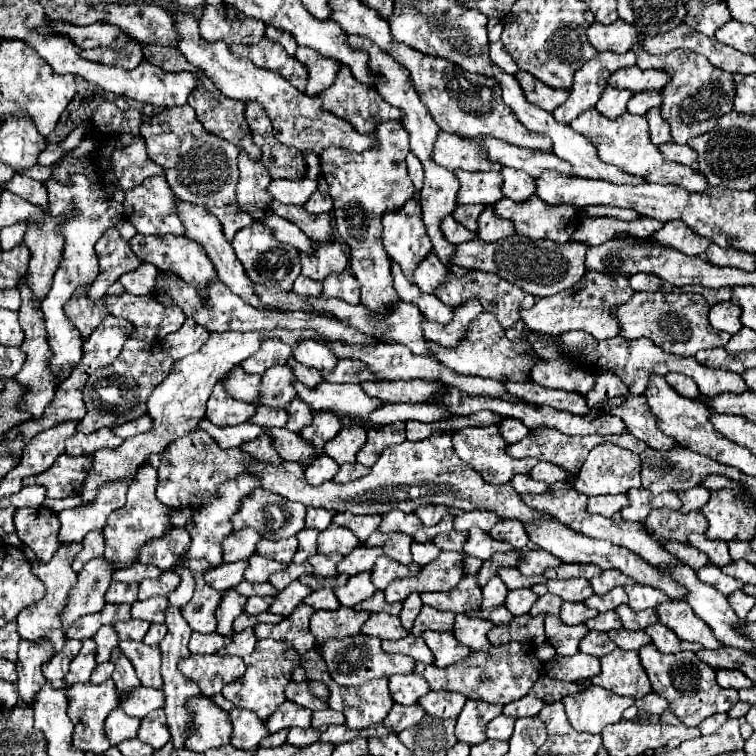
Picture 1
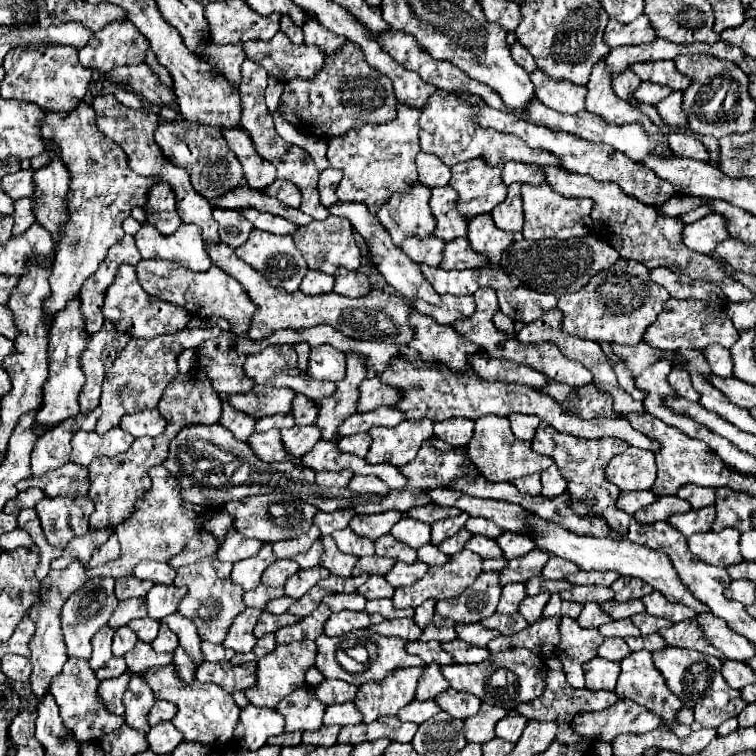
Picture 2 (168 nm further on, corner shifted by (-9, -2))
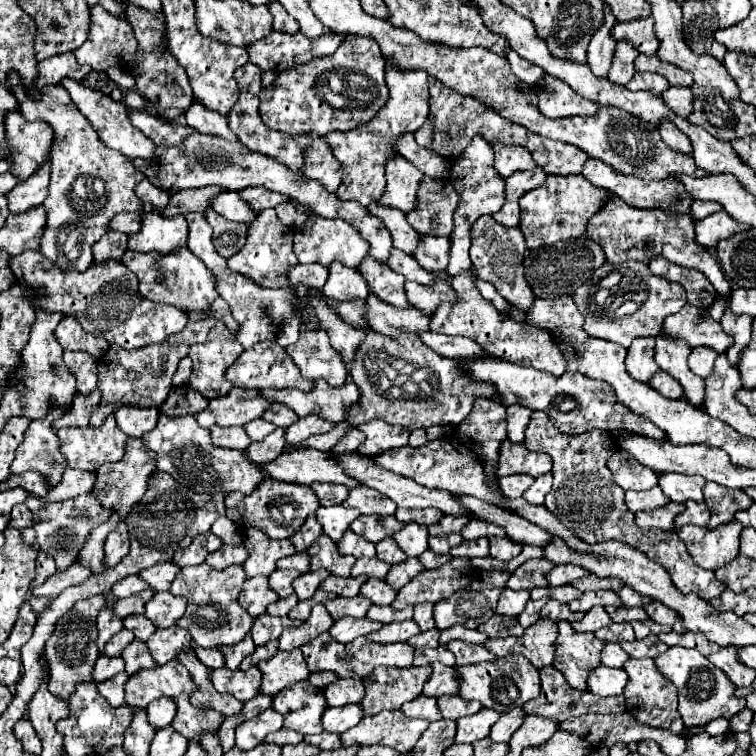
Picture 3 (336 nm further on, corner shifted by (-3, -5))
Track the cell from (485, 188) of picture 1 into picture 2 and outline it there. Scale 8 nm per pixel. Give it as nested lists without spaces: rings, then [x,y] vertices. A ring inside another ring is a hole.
[[[479,159],[475,161],[467,161],[467,163],[459,163],[455,167],[451,167],[451,181],[449,185],[457,191],[457,211],[469,219],[473,215],[479,213],[489,213],[495,205],[503,203],[505,195],[507,195],[507,185],[501,179],[501,169],[503,167],[487,167],[485,163],[479,163]]]

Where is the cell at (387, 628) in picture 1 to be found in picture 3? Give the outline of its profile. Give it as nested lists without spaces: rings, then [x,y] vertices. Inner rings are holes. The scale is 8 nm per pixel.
[[[407,620],[401,624],[385,624],[381,630],[369,634],[367,638],[371,642],[379,642],[379,644],[393,644],[393,642],[407,642],[411,636],[419,634],[419,626],[415,620]]]

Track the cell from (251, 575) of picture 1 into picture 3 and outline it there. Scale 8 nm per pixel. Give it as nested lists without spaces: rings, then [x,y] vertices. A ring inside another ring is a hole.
[[[275,570],[271,576],[269,576],[269,586],[271,590],[275,590],[281,598],[287,598],[293,594],[293,580],[297,578],[297,570]]]

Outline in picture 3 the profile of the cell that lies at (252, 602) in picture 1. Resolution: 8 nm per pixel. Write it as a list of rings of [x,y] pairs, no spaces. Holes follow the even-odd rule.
[[[291,594],[289,598],[281,598],[279,602],[269,604],[269,606],[267,606],[267,612],[269,612],[271,616],[287,616],[289,610],[291,610],[297,602],[299,602],[299,598],[297,598],[295,594]]]

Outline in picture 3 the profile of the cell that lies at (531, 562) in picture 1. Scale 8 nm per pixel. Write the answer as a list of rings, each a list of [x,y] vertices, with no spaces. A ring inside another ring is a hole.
[[[559,564],[551,570],[549,574],[549,584],[551,586],[565,586],[571,584],[577,578],[585,578],[589,572],[581,566],[573,566],[573,564]]]

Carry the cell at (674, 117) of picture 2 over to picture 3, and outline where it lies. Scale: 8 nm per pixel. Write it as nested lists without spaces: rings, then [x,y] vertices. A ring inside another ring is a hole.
[[[669,88],[663,92],[663,102],[681,118],[687,118],[693,112],[693,94],[691,88]]]

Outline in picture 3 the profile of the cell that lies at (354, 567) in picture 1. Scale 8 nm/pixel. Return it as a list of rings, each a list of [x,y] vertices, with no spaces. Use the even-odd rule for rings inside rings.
[[[361,558],[361,560],[357,560],[355,562],[355,566],[353,566],[353,570],[351,570],[351,576],[355,578],[355,576],[375,576],[375,578],[385,578],[387,576],[387,572],[389,572],[389,564],[385,564],[385,562],[381,562],[379,558]]]

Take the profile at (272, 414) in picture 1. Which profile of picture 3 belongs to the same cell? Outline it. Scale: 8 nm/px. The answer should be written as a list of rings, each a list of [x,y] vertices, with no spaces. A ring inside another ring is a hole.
[[[257,418],[257,420],[253,420],[253,422],[247,422],[243,428],[245,428],[245,432],[247,432],[247,436],[249,436],[251,440],[261,440],[261,438],[265,438],[267,434],[271,434],[277,426],[265,422],[263,418]]]

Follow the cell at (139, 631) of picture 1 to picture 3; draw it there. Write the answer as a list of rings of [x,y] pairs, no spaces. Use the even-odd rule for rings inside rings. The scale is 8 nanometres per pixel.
[[[143,614],[127,616],[123,622],[125,622],[125,628],[131,630],[131,632],[135,634],[135,638],[139,638],[139,640],[143,640],[143,642],[147,642],[149,636],[155,632],[155,624],[153,624],[149,618],[145,618]]]

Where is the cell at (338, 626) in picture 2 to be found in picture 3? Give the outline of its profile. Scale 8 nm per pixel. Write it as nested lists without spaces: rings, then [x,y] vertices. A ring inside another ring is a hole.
[[[343,618],[343,620],[337,620],[329,634],[333,634],[333,638],[337,638],[337,642],[351,642],[355,640],[357,636],[367,636],[369,632],[375,632],[379,630],[383,624],[381,622],[373,622],[369,618]]]

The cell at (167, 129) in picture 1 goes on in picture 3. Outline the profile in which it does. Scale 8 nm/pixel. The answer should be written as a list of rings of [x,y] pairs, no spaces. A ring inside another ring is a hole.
[[[129,110],[129,120],[149,140],[153,140],[159,146],[177,146],[177,142],[183,142],[189,136],[189,130],[191,130],[191,126],[165,122],[157,116],[149,114],[147,110]]]

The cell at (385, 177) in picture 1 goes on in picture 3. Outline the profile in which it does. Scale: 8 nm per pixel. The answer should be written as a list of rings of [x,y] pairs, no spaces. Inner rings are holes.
[[[387,62],[387,88],[389,98],[385,106],[377,112],[373,122],[349,130],[349,132],[333,132],[327,136],[329,146],[333,148],[335,158],[341,162],[345,174],[343,182],[337,190],[337,198],[341,200],[357,200],[367,206],[373,200],[379,200],[385,192],[385,162],[397,154],[395,140],[405,132],[417,132],[429,114],[429,88],[425,70],[401,70],[395,64]]]

